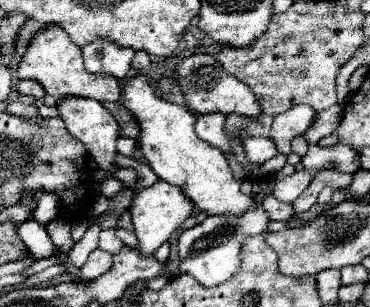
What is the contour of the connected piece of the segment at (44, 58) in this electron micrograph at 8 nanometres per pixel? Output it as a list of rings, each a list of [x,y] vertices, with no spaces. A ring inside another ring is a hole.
[[[56,23],[48,25],[46,29],[38,31],[32,37],[16,71],[20,79],[40,81],[46,93],[50,93],[56,99],[58,95],[82,95],[82,97],[90,97],[96,101],[118,101],[122,95],[118,79],[114,79],[112,75],[94,75],[84,69],[80,47]]]

